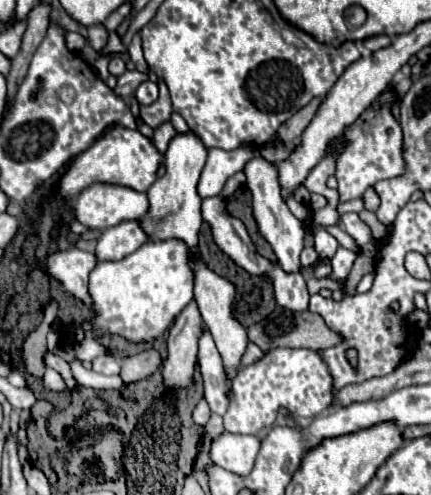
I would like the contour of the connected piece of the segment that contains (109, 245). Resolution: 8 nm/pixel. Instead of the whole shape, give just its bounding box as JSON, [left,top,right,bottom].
[97,221,147,261]

